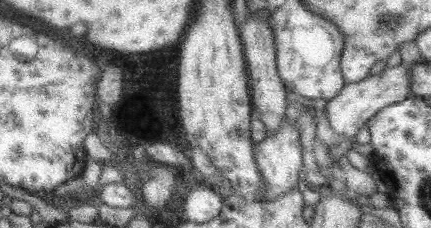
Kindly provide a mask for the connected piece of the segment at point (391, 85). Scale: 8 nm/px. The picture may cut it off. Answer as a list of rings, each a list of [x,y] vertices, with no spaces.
[[[401,62],[392,68],[384,68],[379,74],[366,76],[358,83],[346,83],[343,90],[324,106],[324,115],[331,129],[343,135],[344,139],[352,139],[379,109],[408,98],[411,95],[408,86],[409,67],[413,65],[414,62]]]

